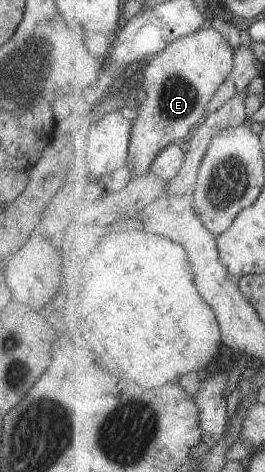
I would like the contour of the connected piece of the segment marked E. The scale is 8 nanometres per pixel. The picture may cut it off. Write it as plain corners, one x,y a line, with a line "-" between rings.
209,25
195,34
182,36
172,42
145,69
145,94
134,104
138,115
134,118
128,163
135,178
146,176
151,166
169,144
181,142
195,124
208,113
208,104
235,68
235,53
215,27

